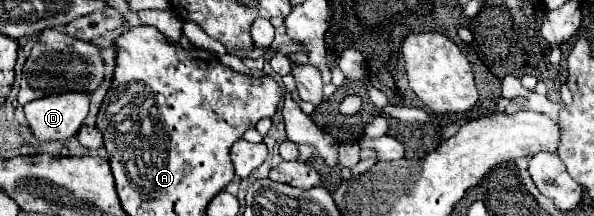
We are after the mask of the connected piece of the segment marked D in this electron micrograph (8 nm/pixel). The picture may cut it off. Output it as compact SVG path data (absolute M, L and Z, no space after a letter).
M64 92L32 100L24 106L24 114L38 140L66 140L80 130L88 114L88 92Z

